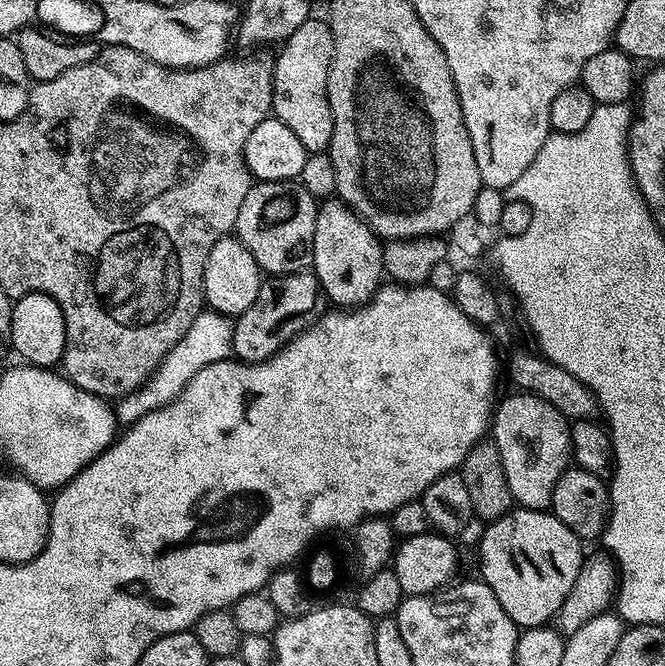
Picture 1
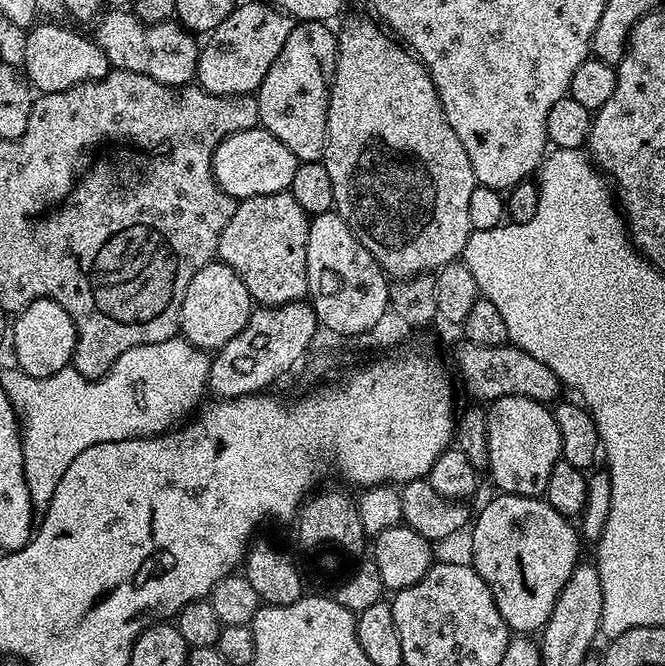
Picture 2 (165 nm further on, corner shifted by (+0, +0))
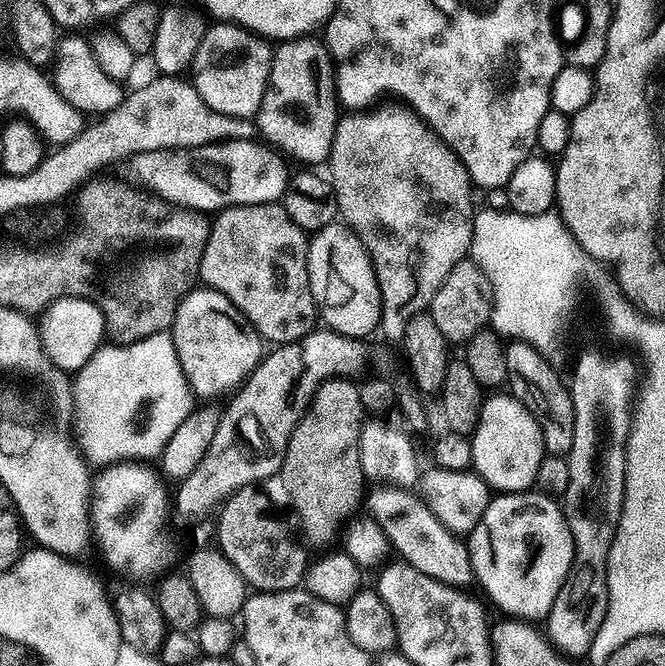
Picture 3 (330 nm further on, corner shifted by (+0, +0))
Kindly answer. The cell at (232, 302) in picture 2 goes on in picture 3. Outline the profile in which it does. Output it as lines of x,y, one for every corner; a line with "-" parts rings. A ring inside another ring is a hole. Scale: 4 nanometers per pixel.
207,286
193,287
183,296
174,314
170,335
178,362
196,398
212,398
223,388
235,389
247,380
262,359
262,338
254,326
234,306
234,302
226,298
226,294

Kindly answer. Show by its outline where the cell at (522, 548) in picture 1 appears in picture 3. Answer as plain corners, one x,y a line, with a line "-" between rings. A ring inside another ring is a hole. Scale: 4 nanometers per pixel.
529,490
526,492
505,492
496,494
489,499
486,506
486,514
482,514
482,518
478,522
478,526
474,526
474,530
467,537
468,553
472,559
472,575
484,587
484,592
505,612
505,617
515,618
520,622
540,622
547,617
548,612
554,606
554,598
558,598
558,590
562,590
562,582
566,582
568,571
572,565
574,558
574,538
570,534
570,526
566,526
566,518
564,517
563,507
553,497
545,496
539,490

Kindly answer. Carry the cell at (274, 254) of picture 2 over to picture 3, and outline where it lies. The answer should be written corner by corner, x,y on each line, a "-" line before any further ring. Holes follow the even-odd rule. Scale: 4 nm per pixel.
273,202
270,204
239,204
233,208
222,208
215,213
214,219
211,221
212,229
208,235
206,242
206,250
202,254
202,262
200,263
199,279
205,285
214,290
218,290
222,294
226,294
226,298
230,298
230,302
234,302
234,306
242,313
247,320
254,326
254,330
265,341
273,340
273,345
292,344
296,340
300,340
307,332
313,331
318,324
318,313
316,311
316,303
312,297
310,290
310,278
308,277
308,241
309,237
299,228
290,218
290,214
286,214
283,203

